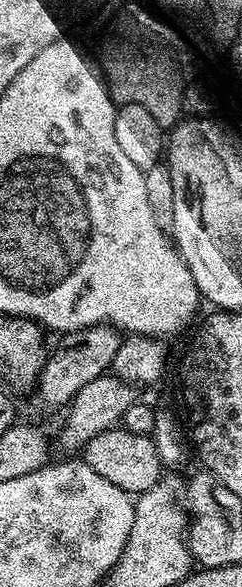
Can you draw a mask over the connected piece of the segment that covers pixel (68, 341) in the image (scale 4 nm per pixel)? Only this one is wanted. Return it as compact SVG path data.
M108 325L89 326L83 330L72 330L65 335L59 350L49 351L46 363L38 374L38 381L33 387L32 395L46 410L65 408L71 400L84 388L84 384L92 384L101 374L107 373L116 360L116 352L120 352L123 335Z

